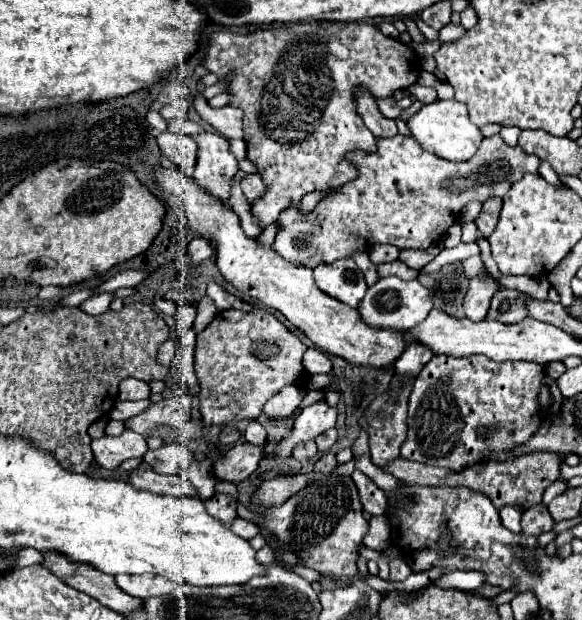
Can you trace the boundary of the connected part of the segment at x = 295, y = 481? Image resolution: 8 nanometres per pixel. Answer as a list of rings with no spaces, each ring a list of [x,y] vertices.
[[[281,476],[281,478],[273,478],[267,480],[255,494],[255,502],[265,504],[265,506],[279,506],[283,504],[289,496],[293,496],[293,492],[299,492],[301,488],[305,488],[309,476]]]

